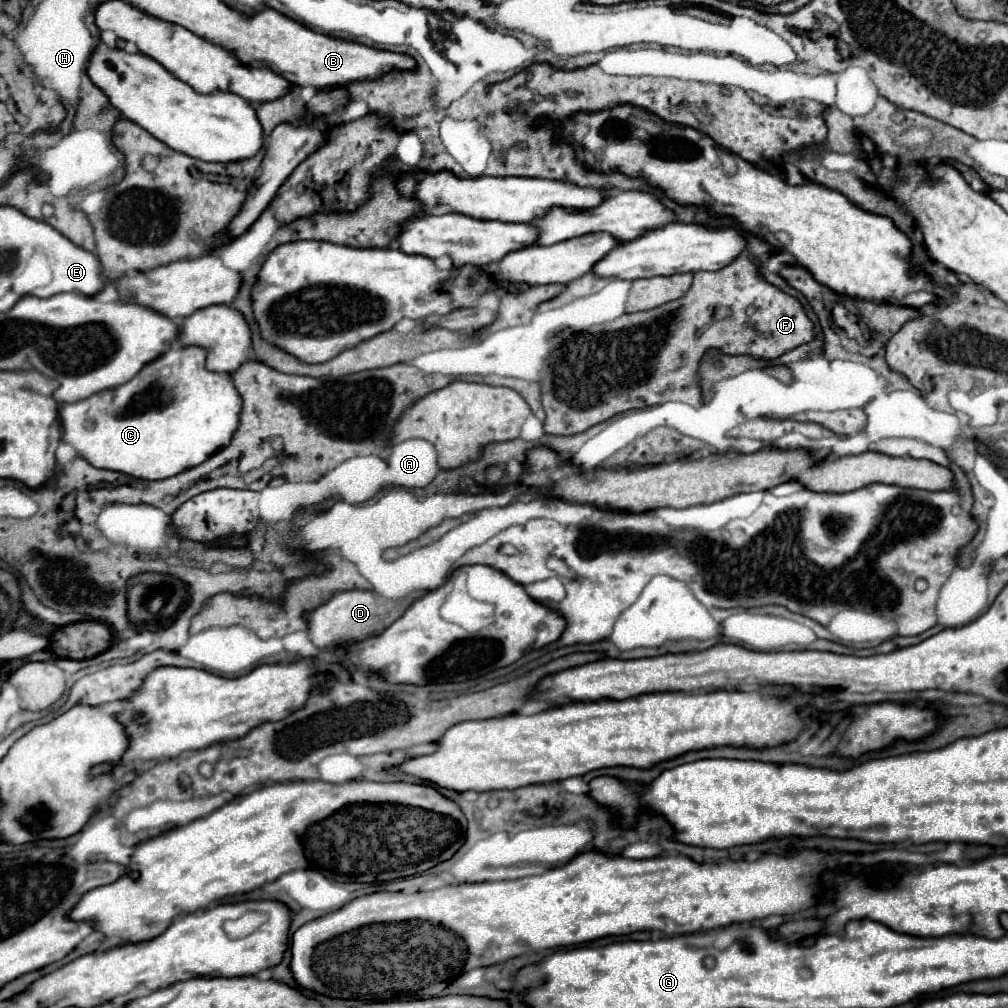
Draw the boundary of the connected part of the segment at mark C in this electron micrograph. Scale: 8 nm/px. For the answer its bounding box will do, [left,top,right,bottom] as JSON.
[59,343,241,481]

